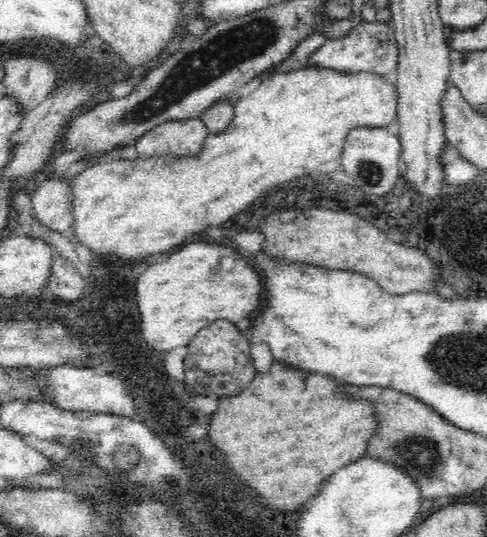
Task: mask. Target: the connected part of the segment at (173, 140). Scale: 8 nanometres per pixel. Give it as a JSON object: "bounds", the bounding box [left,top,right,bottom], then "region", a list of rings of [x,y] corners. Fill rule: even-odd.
{"bounds":[136,117,209,158],"region":[[[201,117],[176,119],[163,122],[143,134],[136,142],[136,150],[139,158],[163,155],[189,157],[197,155],[203,149],[209,134]]]}

